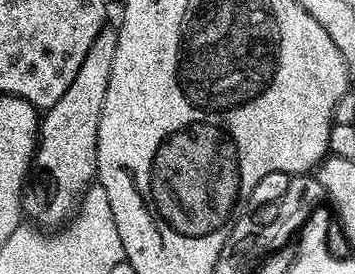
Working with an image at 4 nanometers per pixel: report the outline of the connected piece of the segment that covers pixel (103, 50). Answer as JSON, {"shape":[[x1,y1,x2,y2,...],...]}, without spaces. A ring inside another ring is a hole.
{"shape":[[107,26,96,34,96,42,92,42,88,54,84,54,84,62,80,70,76,70,76,78,68,90,50,108,45,109,38,129,38,149,34,151,32,165,32,188,34,193,27,195,24,200,24,212,30,216,35,225,47,226,58,218,69,218,74,215,78,203,91,184,95,183,98,175,98,127,104,110,104,94,108,94,108,78,112,78,112,58,116,58,116,42,118,41,118,29]]}

